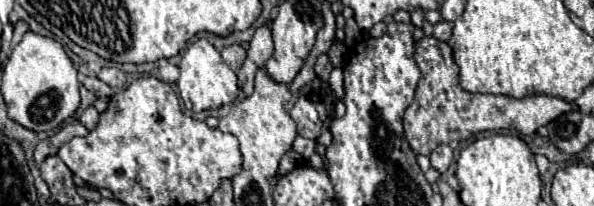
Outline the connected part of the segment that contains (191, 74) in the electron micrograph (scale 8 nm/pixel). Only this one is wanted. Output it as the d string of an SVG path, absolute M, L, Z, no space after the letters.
M200 38L188 46L178 68L180 68L180 78L176 82L178 92L180 92L180 98L184 100L184 104L188 106L188 110L192 110L192 112L204 112L204 110L220 108L224 104L234 102L240 94L236 74L228 68L228 64L224 64L220 52L206 38Z

